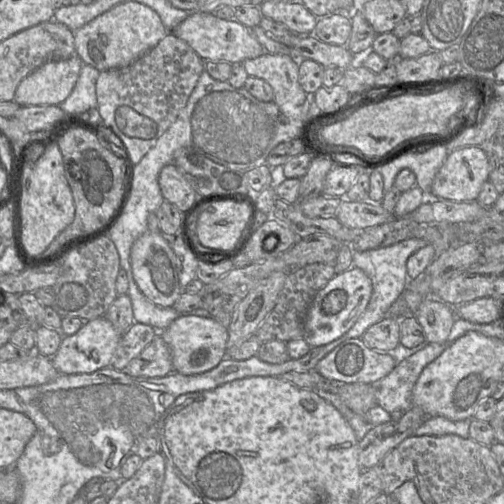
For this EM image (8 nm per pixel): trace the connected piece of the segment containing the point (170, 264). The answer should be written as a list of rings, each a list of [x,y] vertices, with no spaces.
[[[146,231],[135,240],[130,249],[130,264],[134,281],[140,291],[162,307],[172,307],[182,293],[177,271],[177,259],[169,239],[161,232]]]

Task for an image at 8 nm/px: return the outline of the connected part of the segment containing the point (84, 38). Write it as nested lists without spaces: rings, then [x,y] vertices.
[[[136,1],[123,2],[74,31],[75,54],[99,71],[122,68],[154,48],[168,32],[152,8]]]

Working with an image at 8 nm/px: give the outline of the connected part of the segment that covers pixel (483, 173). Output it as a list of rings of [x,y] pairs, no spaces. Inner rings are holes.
[[[479,146],[462,147],[448,154],[433,180],[430,196],[456,202],[477,201],[488,178],[489,161],[484,150]]]

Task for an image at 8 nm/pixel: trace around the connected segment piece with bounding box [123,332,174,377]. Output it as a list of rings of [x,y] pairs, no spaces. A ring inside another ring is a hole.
[[[160,332],[123,371],[133,377],[164,377],[174,371],[170,348]]]

